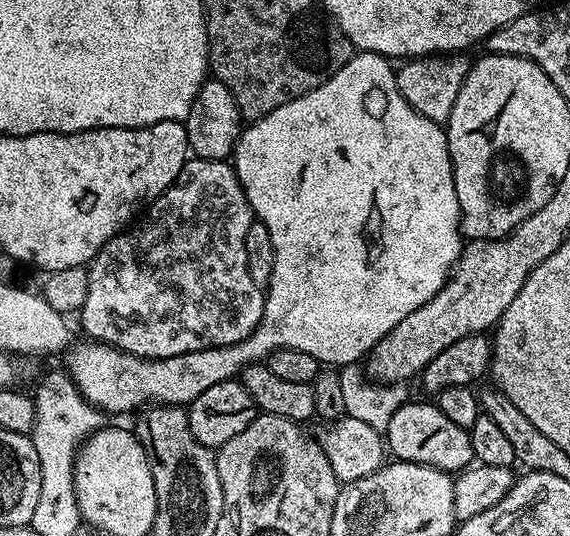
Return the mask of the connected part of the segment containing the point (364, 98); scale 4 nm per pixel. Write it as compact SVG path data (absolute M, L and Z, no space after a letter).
M359 51L351 56L345 66L336 70L328 82L316 86L308 94L272 110L264 118L247 123L238 135L238 144L234 148L232 163L234 172L238 176L246 197L250 203L250 210L261 224L268 226L268 234L272 234L274 247L274 273L265 293L266 305L262 311L260 322L248 338L235 344L220 346L219 348L205 348L188 354L176 354L172 358L163 360L146 360L142 356L133 356L122 352L110 342L99 342L93 338L83 339L83 344L75 343L65 353L65 371L68 373L80 394L89 404L103 413L130 412L141 410L156 404L176 404L189 406L208 386L216 386L216 382L235 379L250 364L261 364L269 361L271 354L281 352L283 348L291 348L297 352L308 354L322 366L354 366L363 358L370 355L370 351L392 330L392 326L400 326L412 310L420 310L424 302L436 298L436 294L445 286L452 275L452 269L460 255L460 213L456 202L456 186L452 178L452 162L448 154L446 129L443 125L424 118L412 106L404 102L398 89L396 68L387 57L375 52Z

